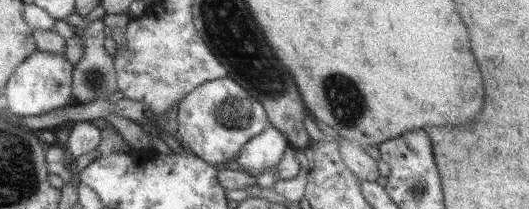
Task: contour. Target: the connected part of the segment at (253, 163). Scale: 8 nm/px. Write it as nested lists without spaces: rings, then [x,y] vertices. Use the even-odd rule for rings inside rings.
[[[270,124],[263,132],[243,144],[235,161],[241,166],[243,173],[255,177],[265,170],[274,169],[288,147],[285,135]]]

